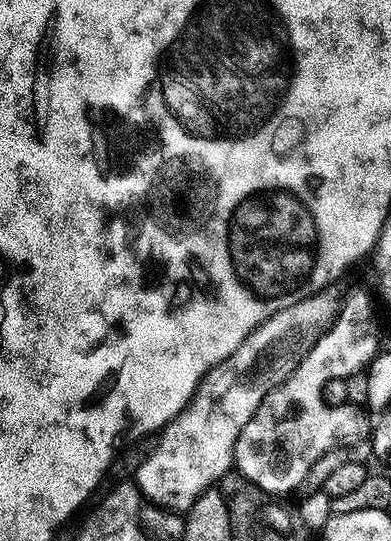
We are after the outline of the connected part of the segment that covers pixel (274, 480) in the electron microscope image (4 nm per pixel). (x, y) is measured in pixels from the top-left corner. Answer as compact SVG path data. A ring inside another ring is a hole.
M263 399L263 403L259 403L255 415L251 415L247 427L243 427L235 443L233 464L236 472L240 473L246 482L250 481L254 485L252 486L254 490L262 489L265 493L289 493L292 489L300 488L308 477L312 464L325 452L359 443L370 436L371 421L369 417L365 418L364 412L366 413L364 408L350 403L328 405L325 409L321 409L321 413L313 409L313 417L289 417L289 413L285 413L285 417L281 417L281 413L273 417L273 405L269 405L269 401Z

